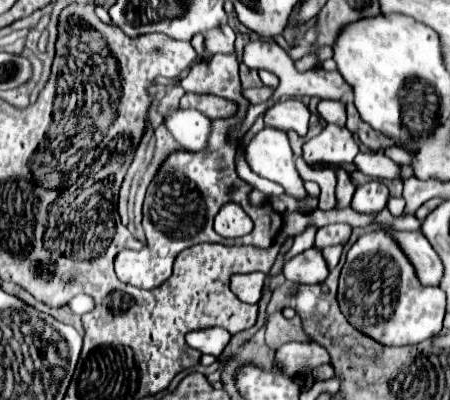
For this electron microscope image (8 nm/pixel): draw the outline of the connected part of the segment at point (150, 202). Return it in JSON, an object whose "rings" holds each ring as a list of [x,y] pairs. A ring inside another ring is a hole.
{"rings":[[[218,118],[212,120],[208,146],[200,152],[174,150],[156,172],[152,184],[146,190],[142,204],[142,228],[146,234],[146,246],[138,252],[124,252],[116,256],[116,274],[122,282],[138,288],[156,288],[172,272],[172,262],[176,254],[198,244],[198,242],[220,242],[220,244],[252,244],[258,248],[268,248],[274,244],[274,238],[282,230],[282,214],[278,214],[270,202],[254,206],[250,202],[250,192],[254,190],[244,182],[234,170],[234,150],[224,146],[226,130],[232,126],[232,120]],[[228,184],[234,184],[236,190],[228,194]],[[228,202],[236,202],[252,216],[254,230],[242,238],[222,238],[214,232],[212,222],[220,208]]]}

